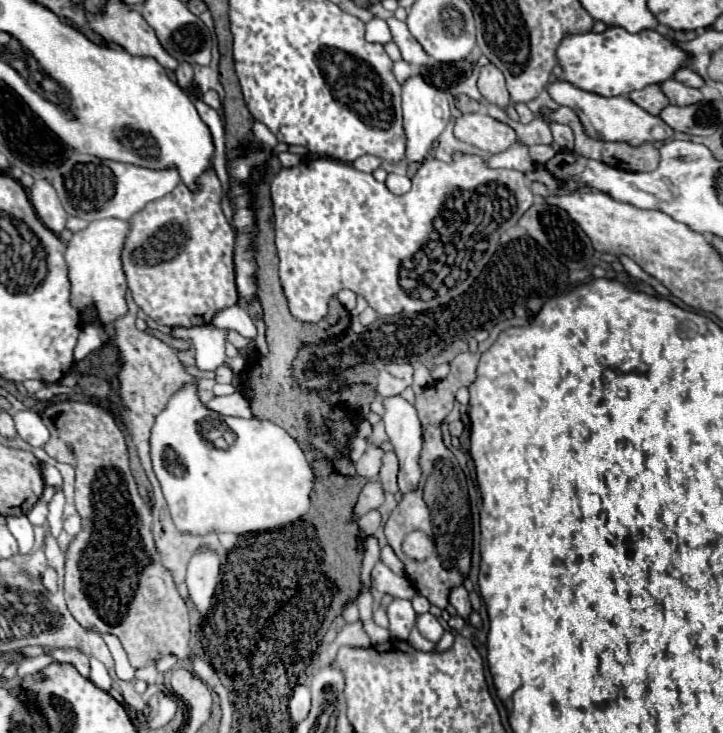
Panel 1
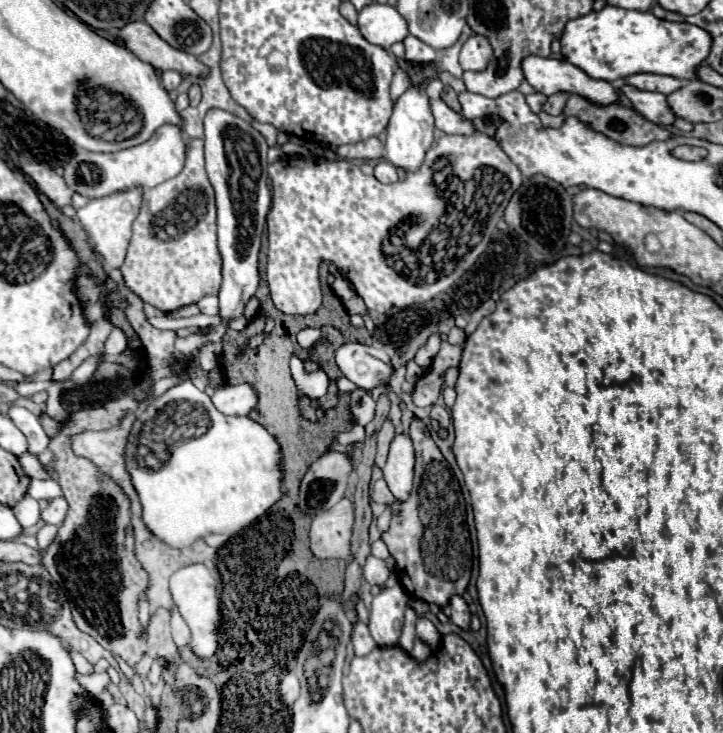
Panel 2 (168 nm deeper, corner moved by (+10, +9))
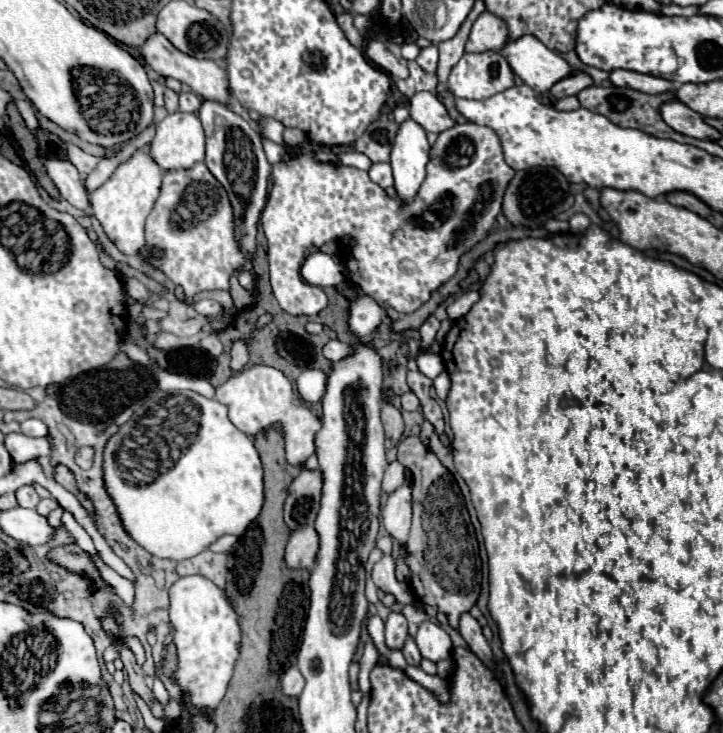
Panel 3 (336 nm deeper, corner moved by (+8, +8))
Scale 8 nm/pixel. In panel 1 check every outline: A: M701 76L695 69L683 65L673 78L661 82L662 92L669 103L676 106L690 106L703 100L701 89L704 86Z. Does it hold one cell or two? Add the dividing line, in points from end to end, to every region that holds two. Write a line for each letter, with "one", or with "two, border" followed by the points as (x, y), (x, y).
A: two, border (672, 79), (681, 81), (691, 87), (699, 88)

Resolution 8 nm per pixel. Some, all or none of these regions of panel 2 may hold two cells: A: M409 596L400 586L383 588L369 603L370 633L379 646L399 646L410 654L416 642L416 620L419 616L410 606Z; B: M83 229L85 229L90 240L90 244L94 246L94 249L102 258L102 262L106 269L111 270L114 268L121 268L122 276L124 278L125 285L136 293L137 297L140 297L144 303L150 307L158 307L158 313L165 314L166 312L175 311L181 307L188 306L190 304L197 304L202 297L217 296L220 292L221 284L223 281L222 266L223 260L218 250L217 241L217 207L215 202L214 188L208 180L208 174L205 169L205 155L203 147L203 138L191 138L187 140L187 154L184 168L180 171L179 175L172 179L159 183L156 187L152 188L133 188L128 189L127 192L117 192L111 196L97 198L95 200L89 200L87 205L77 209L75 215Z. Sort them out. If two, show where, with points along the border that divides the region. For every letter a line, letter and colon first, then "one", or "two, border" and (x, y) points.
A: two, border (408, 604), (404, 610), (404, 619), (397, 644)
B: two, border (143, 188), (139, 212), (131, 224), (131, 236), (121, 268)

